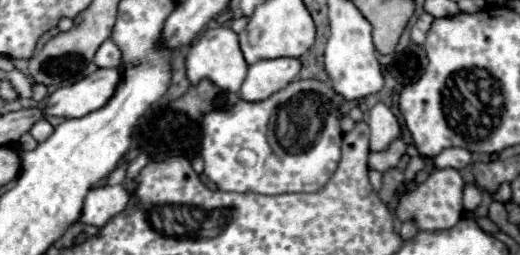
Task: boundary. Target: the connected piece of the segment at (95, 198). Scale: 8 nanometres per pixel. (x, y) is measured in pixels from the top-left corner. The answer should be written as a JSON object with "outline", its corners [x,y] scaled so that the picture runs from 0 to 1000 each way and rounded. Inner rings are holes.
{"outline":[[[238,725],[181,733],[169,749],[169,765],[162,780],[150,875],[196,890],[223,835],[238,827],[246,788],[250,788],[250,757]]]}

